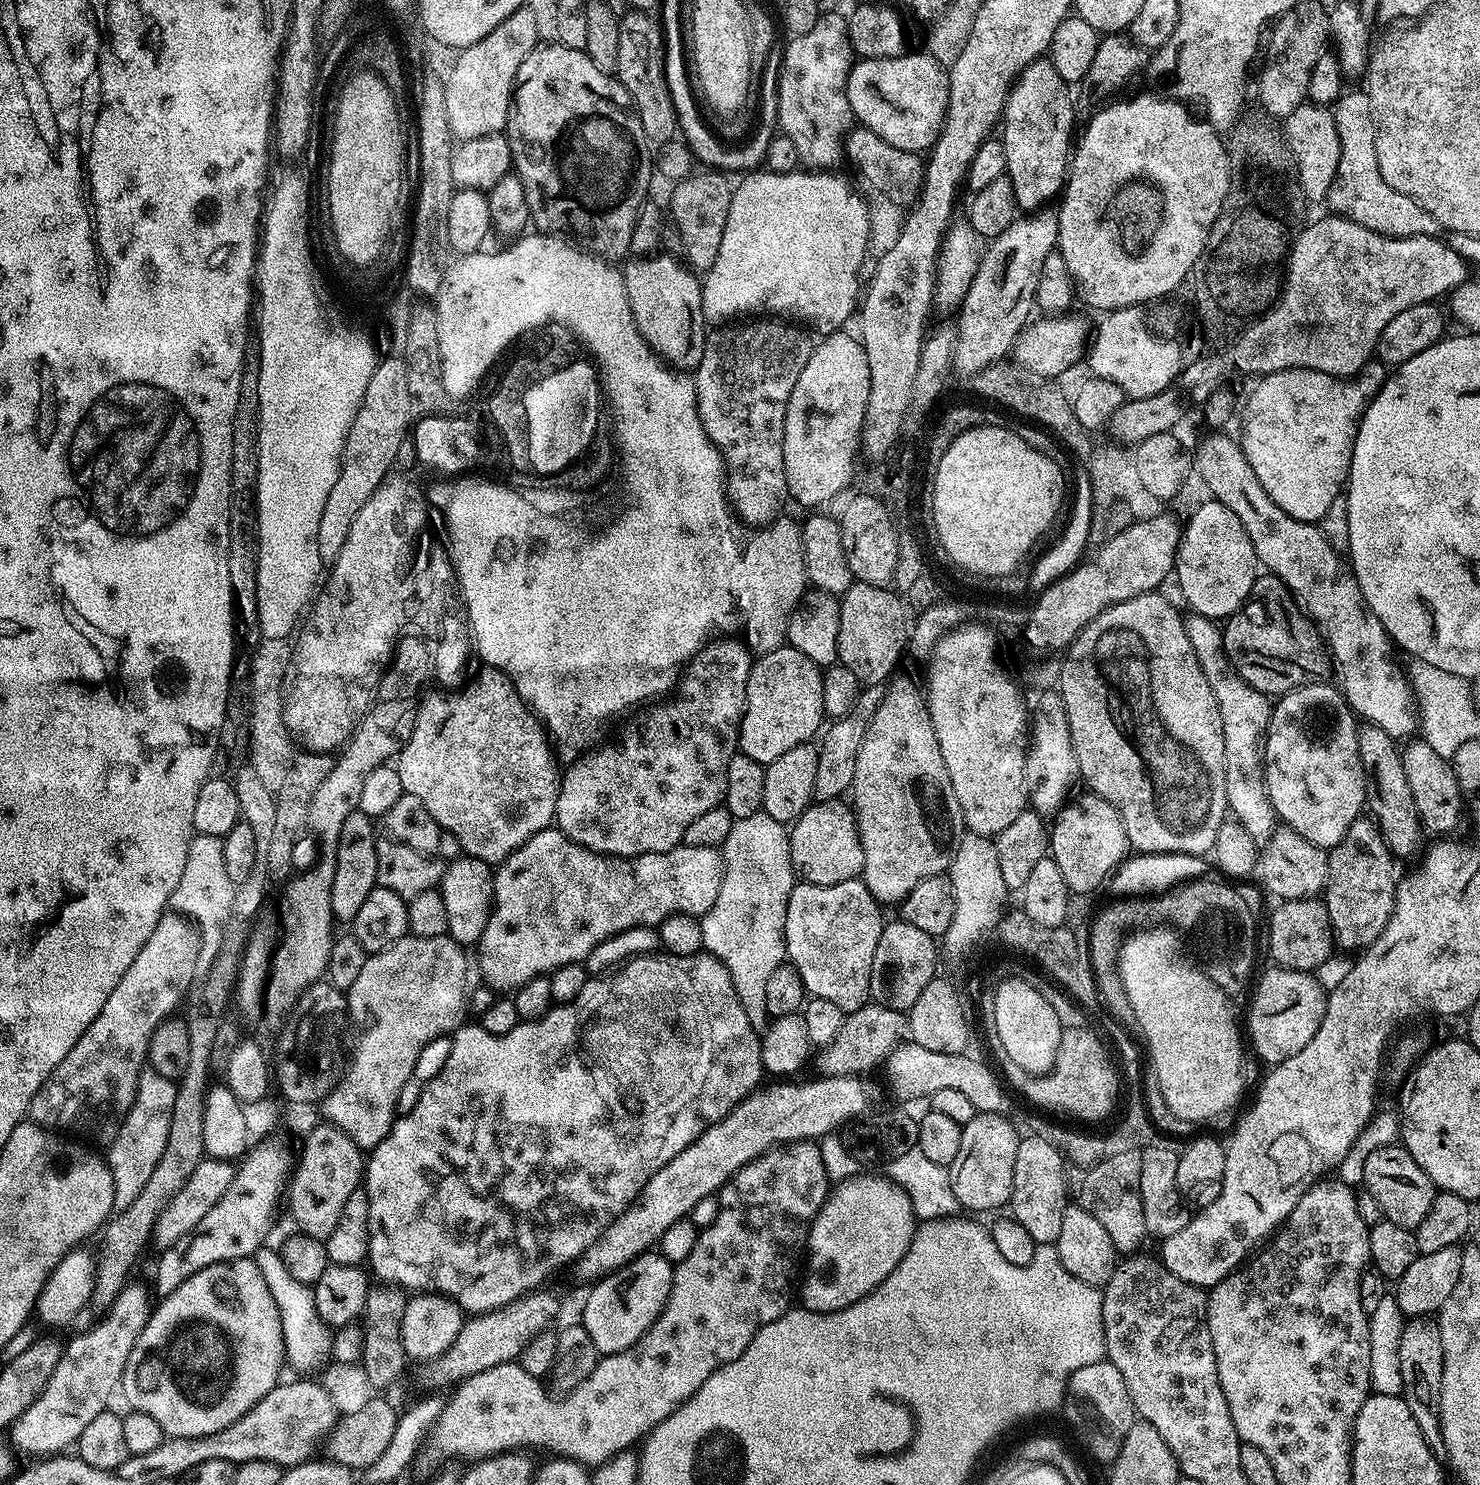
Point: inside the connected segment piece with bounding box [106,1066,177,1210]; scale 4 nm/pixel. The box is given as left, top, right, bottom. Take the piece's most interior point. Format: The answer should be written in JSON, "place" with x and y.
{"place":[133,1153]}

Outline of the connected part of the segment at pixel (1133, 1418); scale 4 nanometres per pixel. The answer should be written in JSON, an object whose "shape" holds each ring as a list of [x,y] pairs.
{"shape":[[[1105,1358],[1090,1366],[1082,1366],[1082,1370],[1074,1370],[1072,1377],[1068,1379],[1066,1400],[1066,1416],[1071,1427],[1080,1431],[1080,1436],[1088,1443],[1089,1450],[1105,1462],[1115,1460],[1122,1450],[1126,1434],[1130,1434],[1130,1426],[1138,1420],[1130,1390],[1126,1390],[1126,1382],[1122,1382],[1118,1366]]]}

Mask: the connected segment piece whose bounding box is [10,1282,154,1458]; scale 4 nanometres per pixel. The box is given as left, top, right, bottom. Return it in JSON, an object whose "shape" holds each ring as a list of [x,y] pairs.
{"shape":[[[135,1282],[129,1283],[121,1290],[119,1296],[114,1298],[112,1304],[101,1315],[104,1317],[93,1328],[78,1333],[68,1345],[66,1343],[63,1345],[58,1358],[58,1366],[54,1366],[54,1374],[50,1374],[50,1382],[46,1382],[46,1390],[42,1390],[40,1397],[10,1426],[13,1444],[11,1444],[11,1447],[17,1453],[20,1451],[32,1456],[28,1458],[47,1458],[63,1453],[75,1445],[82,1434],[82,1430],[86,1430],[86,1426],[91,1420],[98,1418],[98,1414],[109,1411],[111,1404],[108,1403],[112,1400],[112,1391],[115,1388],[117,1391],[124,1379],[130,1350],[134,1350],[146,1322],[152,1316],[154,1300],[150,1292],[149,1296],[142,1285],[135,1284]]]}

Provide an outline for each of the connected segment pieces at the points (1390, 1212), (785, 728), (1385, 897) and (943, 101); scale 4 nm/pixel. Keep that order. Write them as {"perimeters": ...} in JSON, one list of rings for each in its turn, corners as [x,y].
{"perimeters":[[[[1399,1143],[1384,1144],[1365,1158],[1363,1187],[1378,1202],[1383,1219],[1394,1222],[1394,1226],[1413,1230],[1430,1214],[1438,1191],[1426,1170],[1422,1170],[1422,1166],[1418,1166],[1418,1162],[1414,1162]]],[[[791,646],[763,653],[753,663],[748,675],[744,717],[740,719],[739,751],[754,758],[754,762],[767,766],[774,762],[774,758],[782,758],[786,750],[809,743],[812,735],[821,731],[826,720],[822,702],[823,681],[822,669],[810,662],[806,654],[798,654],[798,650]]],[[[1372,818],[1356,820],[1344,841],[1328,852],[1328,886],[1322,893],[1322,899],[1332,923],[1335,947],[1341,953],[1359,953],[1369,948],[1382,930],[1386,930],[1396,909],[1398,875],[1395,863],[1397,861]]],[[[927,51],[911,52],[894,58],[857,59],[844,93],[853,117],[878,134],[882,142],[890,142],[898,150],[924,154],[936,143],[944,125],[950,86],[943,64]]]]}

